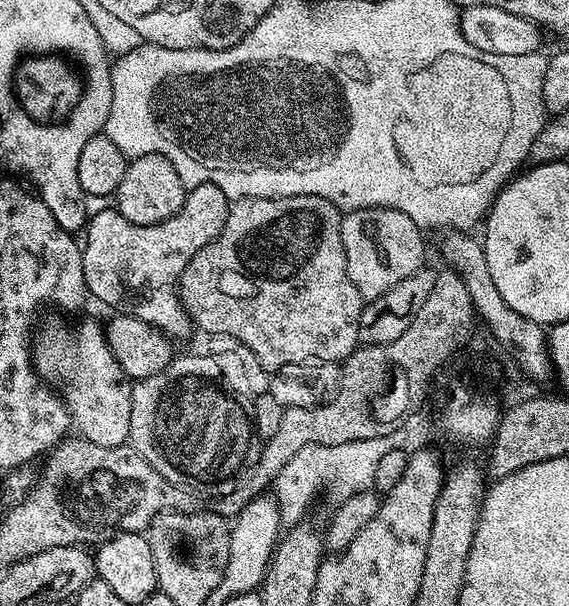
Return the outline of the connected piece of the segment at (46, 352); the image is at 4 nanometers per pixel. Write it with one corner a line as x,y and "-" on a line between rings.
85,319
72,335
65,327
49,327
31,343
33,366
42,380
61,383
71,423
80,438
104,447
126,446
131,425
133,383
117,361
105,340
105,328
93,319

